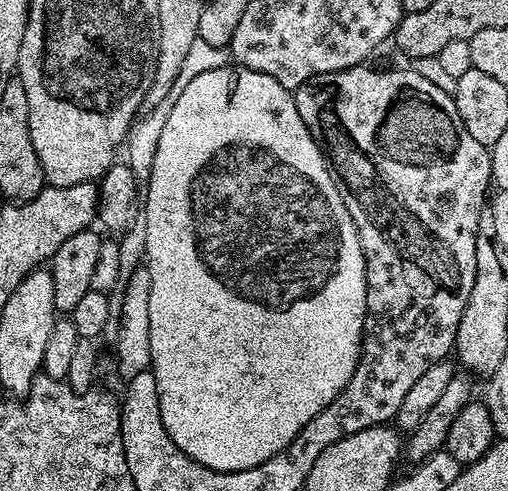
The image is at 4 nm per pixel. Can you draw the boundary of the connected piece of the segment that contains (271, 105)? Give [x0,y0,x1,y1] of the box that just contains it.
[144,65,366,471]

